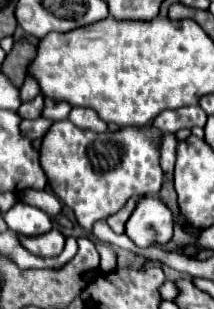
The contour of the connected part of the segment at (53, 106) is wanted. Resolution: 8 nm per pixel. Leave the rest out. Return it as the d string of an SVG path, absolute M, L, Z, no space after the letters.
M46 99L46 105L44 105L44 113L42 113L42 117L46 117L46 119L50 119L50 121L60 121L60 119L66 119L68 117L68 113L70 113L70 105L68 103L56 103L56 101L52 101L52 99Z

